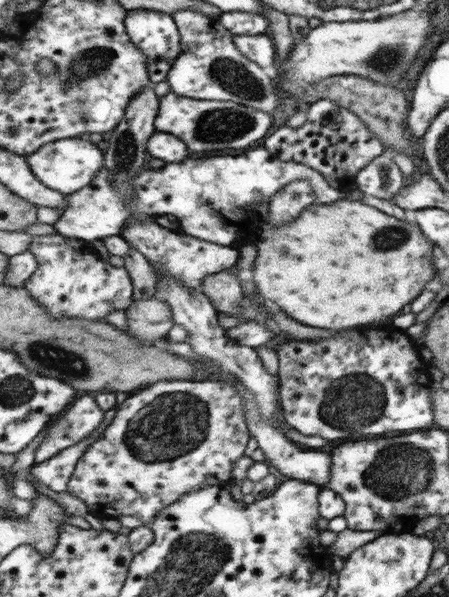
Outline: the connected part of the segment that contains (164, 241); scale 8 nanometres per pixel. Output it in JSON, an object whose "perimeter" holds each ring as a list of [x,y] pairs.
{"perimeter":[[[134,221],[122,228],[120,236],[143,253],[155,268],[164,274],[175,278],[190,292],[200,289],[200,283],[205,276],[221,272],[222,269],[232,267],[238,257],[238,249],[234,247],[221,247],[217,243],[202,242],[201,239],[190,238],[178,229],[170,230],[158,225],[156,221]]]}

